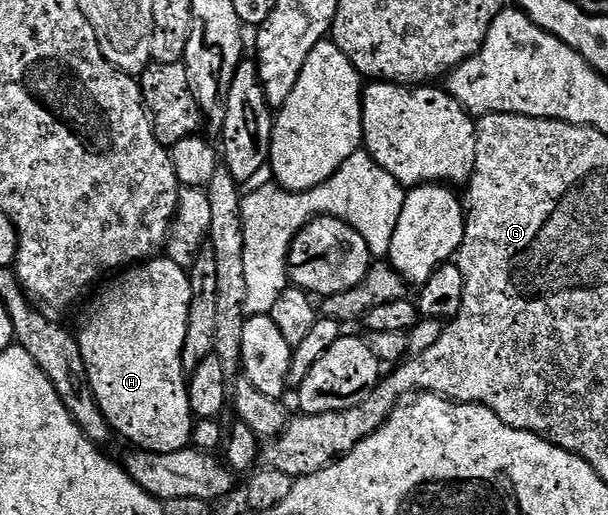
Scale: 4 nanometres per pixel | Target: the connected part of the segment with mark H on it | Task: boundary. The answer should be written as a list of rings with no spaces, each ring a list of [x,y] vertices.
[[[156,256],[147,259],[146,262],[128,266],[118,276],[112,277],[106,283],[103,295],[99,298],[99,307],[95,310],[95,315],[87,322],[83,334],[78,335],[80,351],[83,354],[84,364],[87,365],[88,378],[91,381],[92,392],[98,402],[98,407],[102,415],[109,421],[116,422],[123,430],[128,430],[131,434],[136,434],[139,438],[144,438],[144,443],[158,448],[160,451],[185,450],[192,445],[192,434],[195,430],[197,415],[191,405],[191,391],[189,389],[189,374],[184,370],[182,364],[183,349],[185,348],[186,330],[189,328],[190,306],[191,306],[191,279],[188,271],[183,271],[183,266],[179,262],[174,262],[171,258]]]

